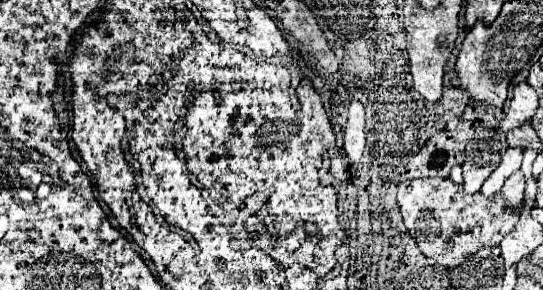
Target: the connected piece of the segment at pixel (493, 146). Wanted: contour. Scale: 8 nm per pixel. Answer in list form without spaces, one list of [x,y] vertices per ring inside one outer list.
[[[480,127],[476,135],[466,145],[466,161],[464,169],[464,193],[472,195],[480,191],[482,183],[490,177],[492,169],[496,169],[508,149],[506,135],[494,127]]]

